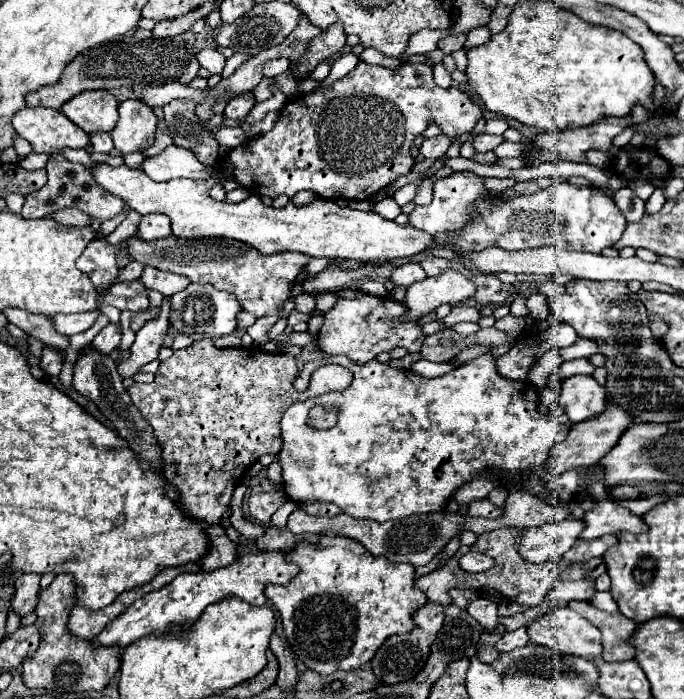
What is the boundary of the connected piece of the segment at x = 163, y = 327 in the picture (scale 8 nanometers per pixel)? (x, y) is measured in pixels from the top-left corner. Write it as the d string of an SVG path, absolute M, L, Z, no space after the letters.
M164 298L160 316L136 332L136 342L130 350L130 358L118 364L118 372L122 378L132 378L134 374L140 372L144 364L158 358L158 350L168 332L168 312L170 312L170 300Z

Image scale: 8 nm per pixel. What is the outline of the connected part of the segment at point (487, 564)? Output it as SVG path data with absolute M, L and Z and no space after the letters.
M468 552L460 558L462 570L488 570L494 566L494 560L480 554L480 552Z

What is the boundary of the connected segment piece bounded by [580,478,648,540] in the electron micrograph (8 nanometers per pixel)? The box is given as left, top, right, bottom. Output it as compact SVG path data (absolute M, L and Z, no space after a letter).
M594 478L592 484L588 484L588 494L596 498L596 506L584 514L586 530L582 532L582 540L592 540L600 538L604 534L618 534L618 532L632 532L632 534L642 534L648 532L646 522L642 516L632 514L628 508L608 500L606 488L598 478Z

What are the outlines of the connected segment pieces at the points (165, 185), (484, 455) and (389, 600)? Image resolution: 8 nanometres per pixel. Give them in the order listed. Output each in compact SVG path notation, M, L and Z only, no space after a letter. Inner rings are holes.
M96 164L92 168L96 182L120 196L126 206L136 210L138 214L166 214L172 220L172 232L180 238L204 238L204 236L218 236L218 238L232 238L252 248L272 254L272 252L302 252L314 258L350 258L350 260L396 260L408 258L428 248L436 248L436 238L424 230L410 225L400 225L392 220L382 218L376 212L360 212L352 208L340 208L332 200L318 198L308 206L296 208L288 202L286 208L264 206L260 196L252 194L250 198L228 204L216 202L208 196L214 178L210 180L168 180L168 182L154 182L152 178L144 176L140 170L132 170L128 166L112 168L108 164Z
M482 354L440 378L424 378L412 370L396 370L376 360L352 364L352 360L346 356L330 356L304 364L294 388L306 390L312 372L328 362L346 366L354 374L354 382L342 392L328 392L304 402L296 402L282 416L284 446L278 454L278 460L284 476L284 490L294 502L332 502L350 516L386 522L406 518L410 514L444 510L456 488L482 470L490 470L498 478L510 478L514 474L532 470L544 480L544 486L558 496L558 504L566 504L580 490L582 478L600 472L600 468L580 468L568 470L558 478L548 474L548 452L554 442L560 442L568 436L572 424L564 414L558 418L540 414L538 388L530 382L512 382L500 376L496 370L496 358L492 354ZM316 404L340 410L338 424L334 428L314 430L306 426L308 412Z
M322 538L320 544L300 542L288 560L300 566L300 574L288 586L268 584L266 598L278 608L284 626L284 636L290 650L306 668L320 674L334 674L336 670L356 670L370 662L376 650L392 634L404 634L414 628L412 614L428 602L420 590L414 588L414 566L392 564L382 556L372 556L360 542L352 538Z

